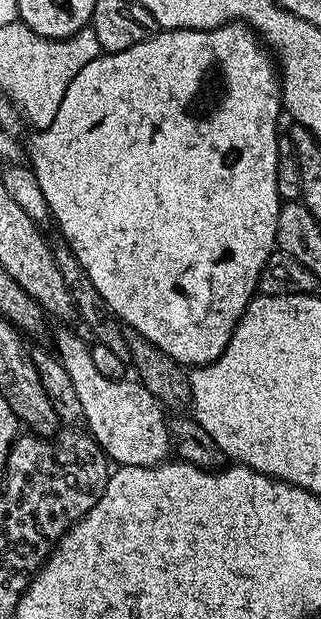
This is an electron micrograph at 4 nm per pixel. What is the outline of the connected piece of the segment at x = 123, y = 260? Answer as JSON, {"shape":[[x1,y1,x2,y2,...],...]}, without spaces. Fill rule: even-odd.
{"shape":[[242,23,222,25,216,29,205,29,205,49,209,49,209,63,217,63,221,73,227,79,227,97,223,111,219,117,203,127,183,131,179,129,177,119,177,53,181,59,181,29,168,29,148,36,146,41,137,43,125,51,103,53,85,63,81,71,69,83,69,91,65,91,65,99,61,99,61,107,57,107,57,116,49,127,38,130,31,141,31,160,29,166,40,183,45,195,45,203,49,203,49,211,54,224,59,224,63,232,62,240,73,251,73,255,85,267,89,279,93,279,93,287,101,291,101,299,124,326,149,339,165,355,179,362,184,367,208,365,217,360,221,351,229,347,229,339,237,327,240,315,251,298,256,296,261,267,265,267,265,259,276,252,275,236,277,235,277,215,280,199,277,195,277,163,279,162,279,116,281,117,281,101,271,101,271,109,267,109,267,81,263,81,263,73,267,73,267,65,259,65,259,53,251,53,251,57,239,57,239,53,227,53,231,45,255,45,260,41,254,29],[255,81,263,81,263,89,255,85]]}

